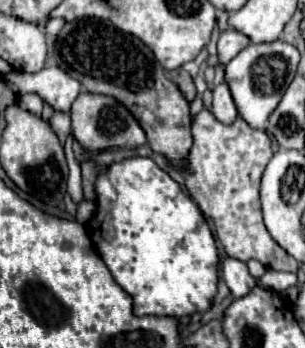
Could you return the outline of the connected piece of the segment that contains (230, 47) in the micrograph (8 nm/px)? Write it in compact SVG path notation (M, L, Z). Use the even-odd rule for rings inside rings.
M226 28L218 40L218 60L222 64L228 64L248 44L250 44L250 38L246 34L242 34L234 28Z

